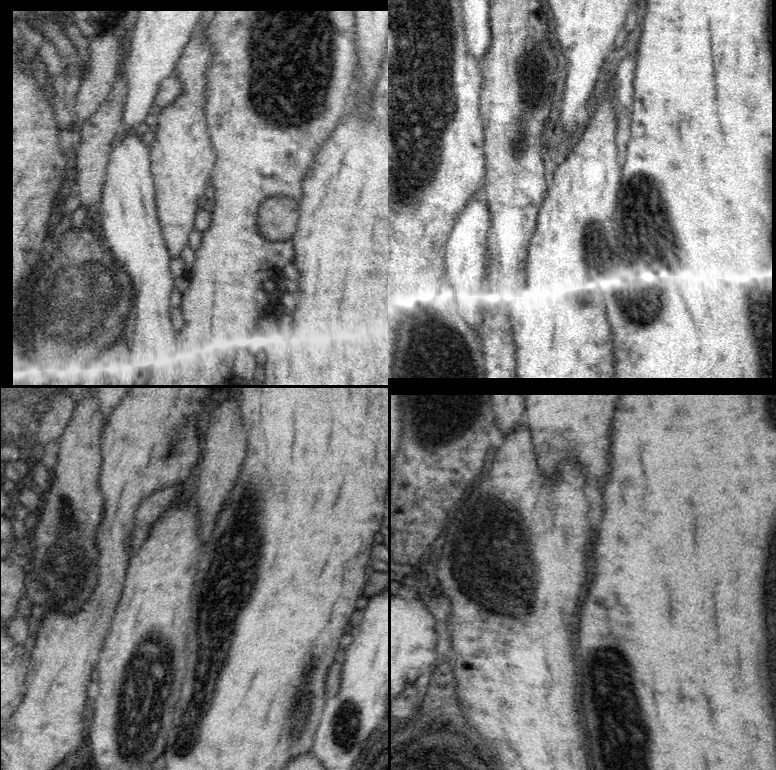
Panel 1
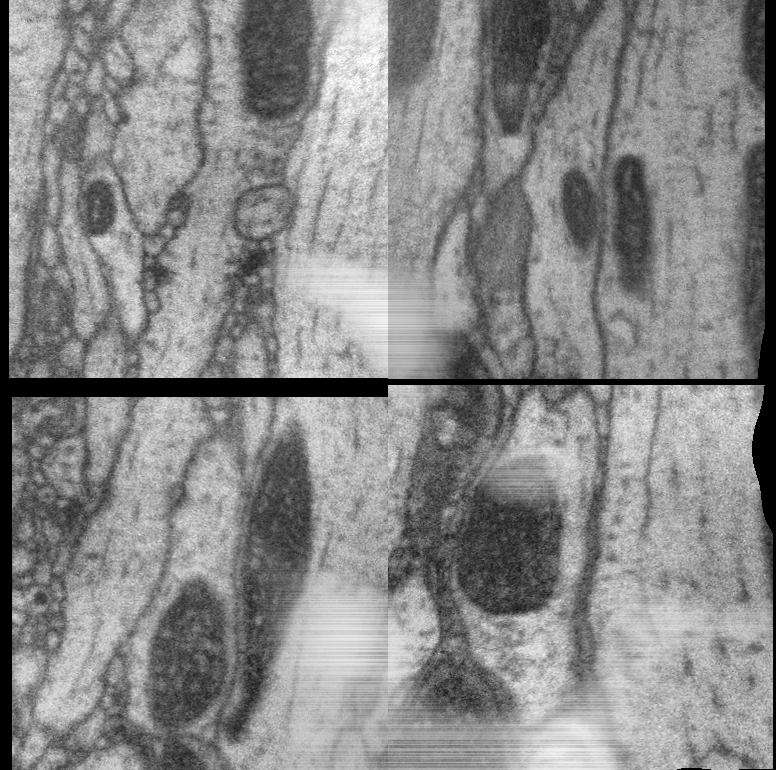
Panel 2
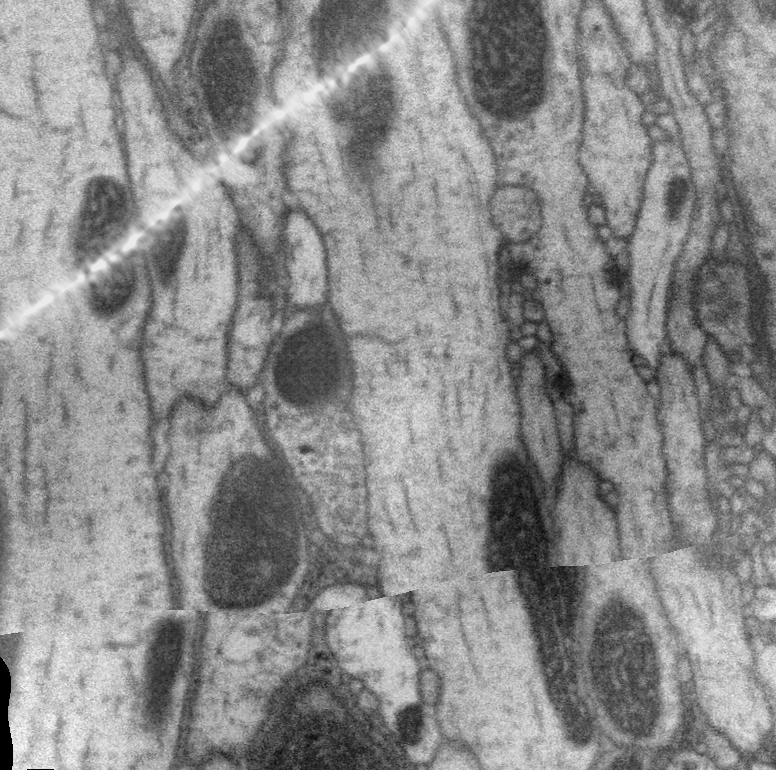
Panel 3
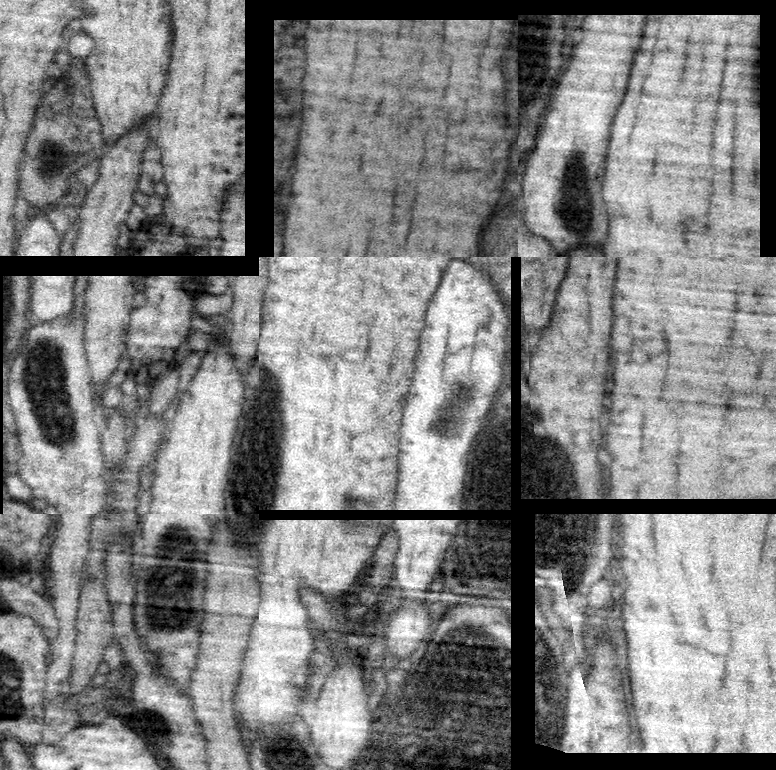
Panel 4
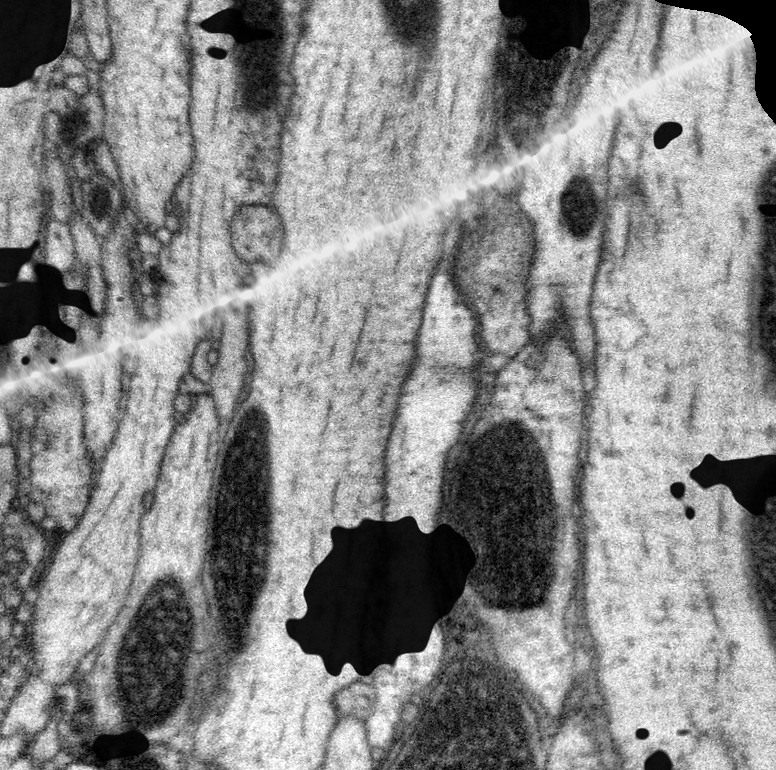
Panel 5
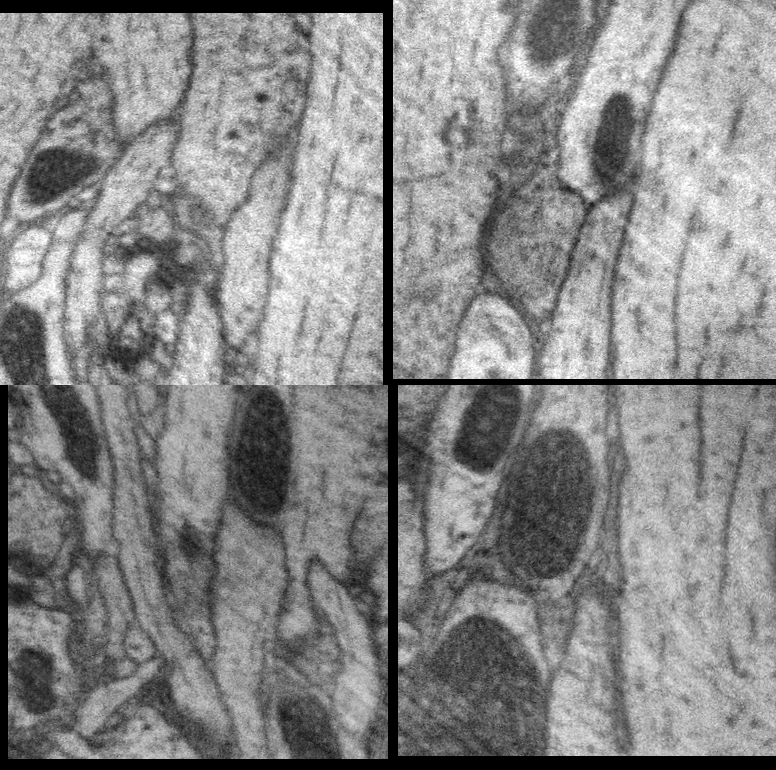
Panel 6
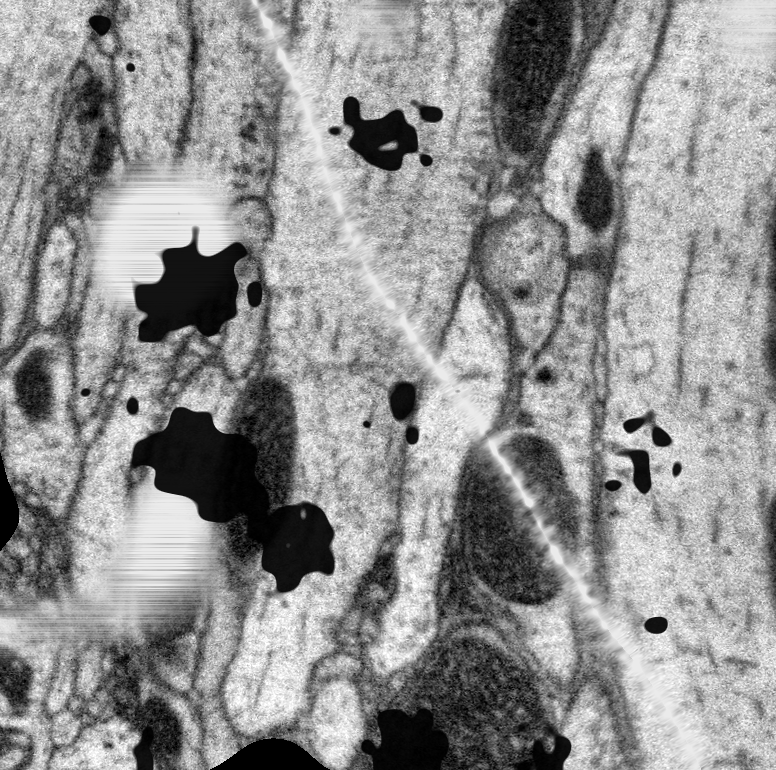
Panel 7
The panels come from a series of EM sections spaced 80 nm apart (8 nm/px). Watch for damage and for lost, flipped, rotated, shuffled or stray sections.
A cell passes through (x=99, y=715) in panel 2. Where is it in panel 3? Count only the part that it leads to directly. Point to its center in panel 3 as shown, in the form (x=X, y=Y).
(x=720, y=751)

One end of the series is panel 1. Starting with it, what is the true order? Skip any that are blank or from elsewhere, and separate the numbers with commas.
1, 3, 2, 5, 7, 4, 6

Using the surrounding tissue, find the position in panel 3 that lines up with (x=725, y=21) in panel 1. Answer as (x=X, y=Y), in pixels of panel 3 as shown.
(x=7, y=29)

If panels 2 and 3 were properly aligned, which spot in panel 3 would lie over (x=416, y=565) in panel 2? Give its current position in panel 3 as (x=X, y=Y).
(x=344, y=556)

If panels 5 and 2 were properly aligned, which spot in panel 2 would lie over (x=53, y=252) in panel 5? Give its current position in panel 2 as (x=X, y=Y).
(x=47, y=260)

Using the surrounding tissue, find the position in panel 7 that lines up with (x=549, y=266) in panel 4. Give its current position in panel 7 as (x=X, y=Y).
(x=547, y=272)

